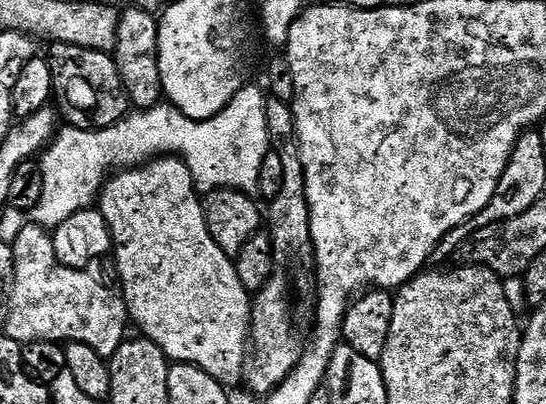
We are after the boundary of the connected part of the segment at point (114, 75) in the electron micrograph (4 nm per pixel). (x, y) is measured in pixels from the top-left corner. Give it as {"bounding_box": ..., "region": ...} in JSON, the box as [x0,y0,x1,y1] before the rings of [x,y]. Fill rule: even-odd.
{"bounding_box":[46,42,130,130],"region":[[[65,42],[51,43],[46,57],[52,77],[54,107],[74,129],[101,130],[118,124],[129,113],[130,103],[118,76],[116,59],[90,48],[78,48]]]}

